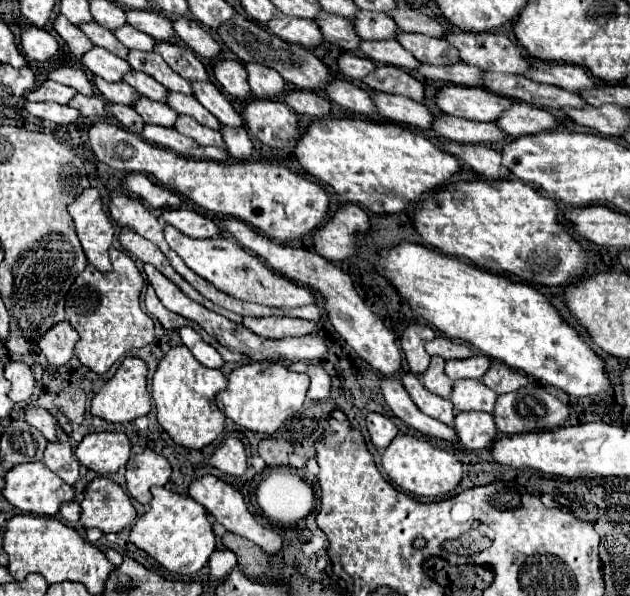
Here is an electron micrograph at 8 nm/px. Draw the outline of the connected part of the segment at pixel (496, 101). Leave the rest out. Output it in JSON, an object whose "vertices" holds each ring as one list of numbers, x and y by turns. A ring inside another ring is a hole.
{"vertices":[[445,85,435,95,435,105,455,117,471,121,495,121,513,101,481,87]]}

